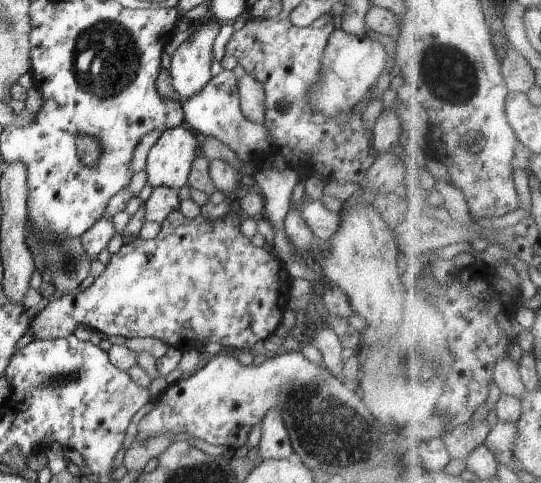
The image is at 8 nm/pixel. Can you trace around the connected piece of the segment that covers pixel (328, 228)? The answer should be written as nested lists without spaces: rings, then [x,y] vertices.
[[[303,183],[295,186],[291,194],[291,206],[301,210],[305,224],[322,243],[329,241],[333,233],[337,232],[337,226],[341,224],[341,213],[327,210],[321,199],[311,202],[304,200]]]

